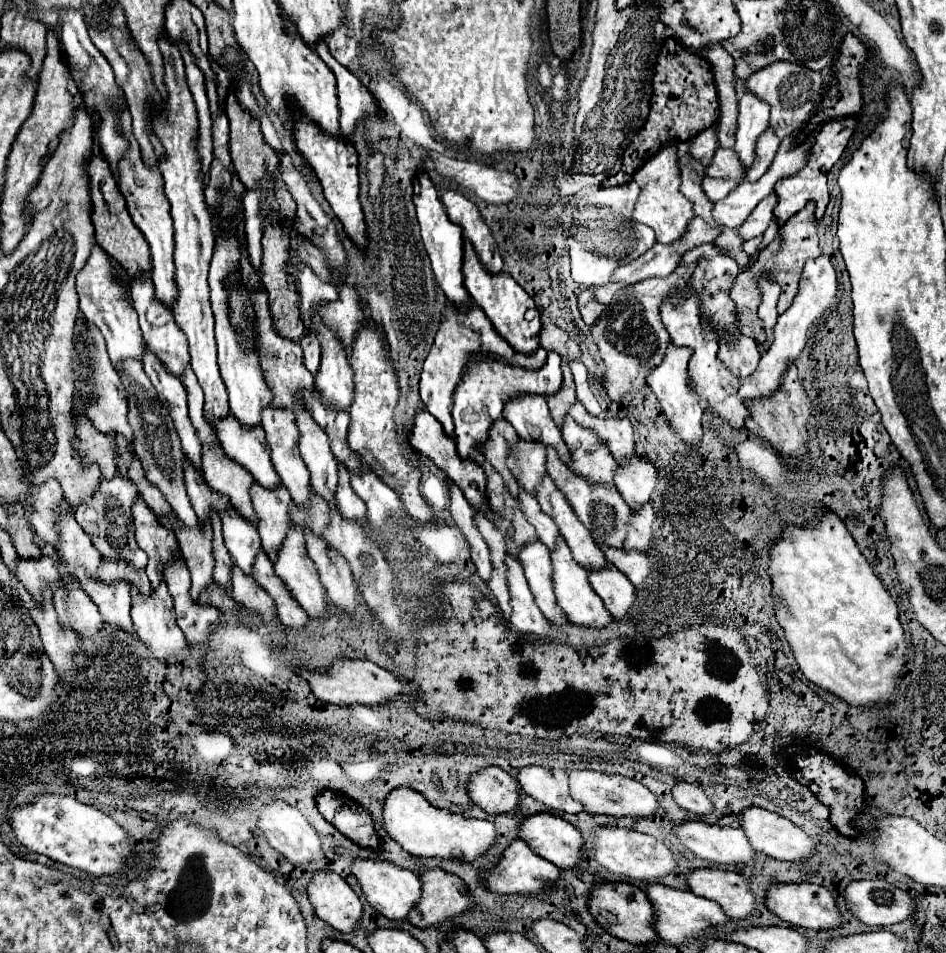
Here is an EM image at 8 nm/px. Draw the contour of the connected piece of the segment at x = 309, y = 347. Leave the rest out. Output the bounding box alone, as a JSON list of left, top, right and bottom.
[300,333,320,375]

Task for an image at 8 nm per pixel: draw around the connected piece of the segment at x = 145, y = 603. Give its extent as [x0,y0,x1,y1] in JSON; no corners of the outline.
[130,581,188,663]

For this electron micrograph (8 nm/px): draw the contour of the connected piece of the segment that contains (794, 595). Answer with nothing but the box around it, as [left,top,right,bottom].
[768,511,908,709]

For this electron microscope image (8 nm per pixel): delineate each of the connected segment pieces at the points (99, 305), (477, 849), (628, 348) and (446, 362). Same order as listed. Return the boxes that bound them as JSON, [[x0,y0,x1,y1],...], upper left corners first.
[[76,245,146,373],[384,787,496,861],[592,265,692,403],[420,303,548,437]]

